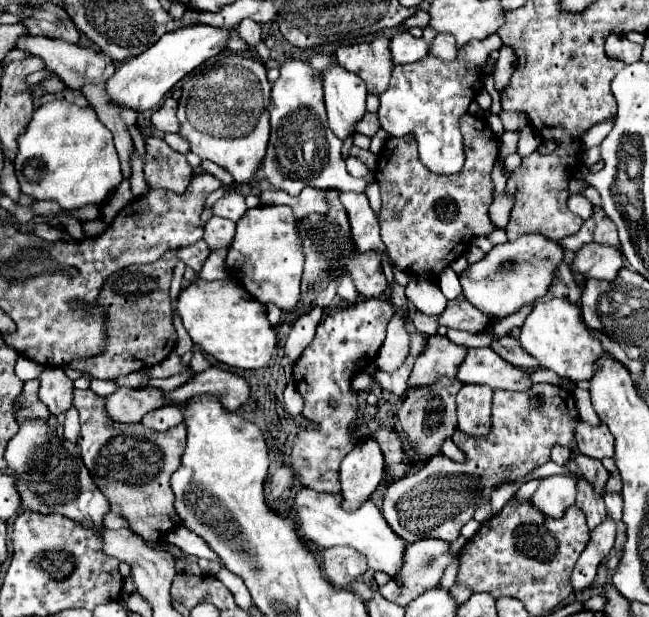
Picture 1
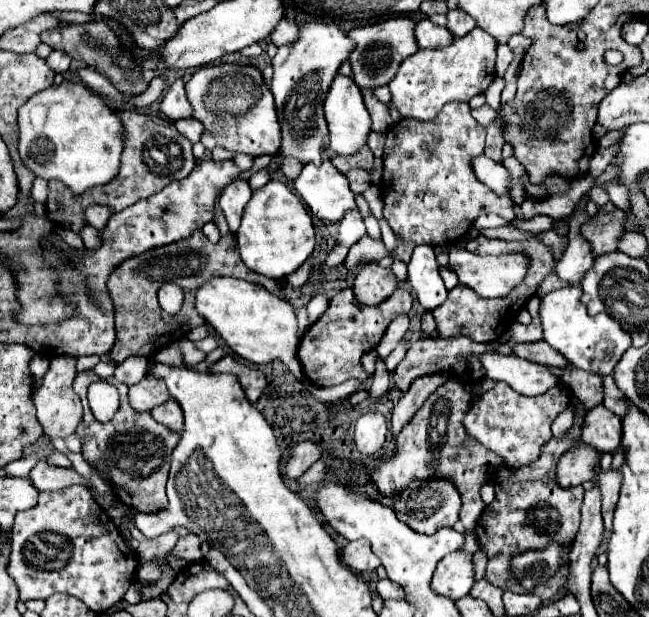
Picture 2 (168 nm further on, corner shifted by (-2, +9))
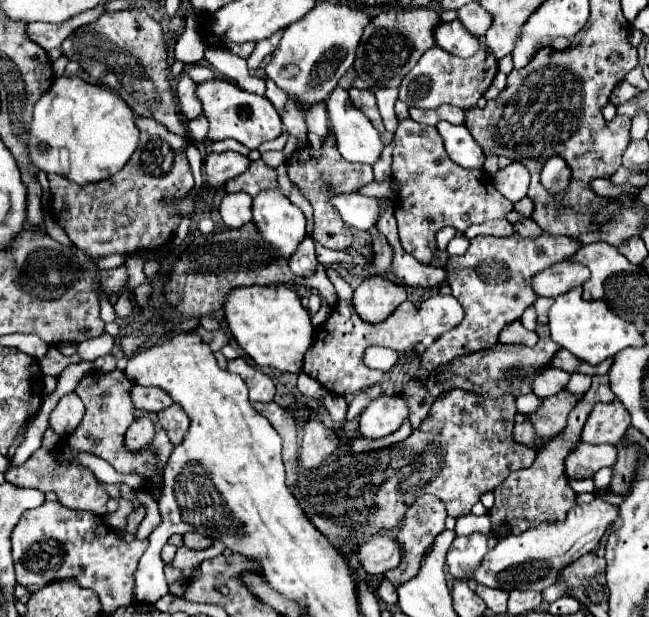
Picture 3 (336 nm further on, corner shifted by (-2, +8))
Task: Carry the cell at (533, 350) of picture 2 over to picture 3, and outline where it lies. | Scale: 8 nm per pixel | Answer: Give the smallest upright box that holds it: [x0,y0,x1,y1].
[551,350,611,376]

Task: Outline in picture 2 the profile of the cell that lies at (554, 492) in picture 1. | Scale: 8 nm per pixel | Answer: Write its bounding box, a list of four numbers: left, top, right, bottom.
[557,445,599,487]

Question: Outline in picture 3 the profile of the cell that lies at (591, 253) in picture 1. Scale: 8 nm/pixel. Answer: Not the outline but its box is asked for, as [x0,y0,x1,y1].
[533,260,589,298]

